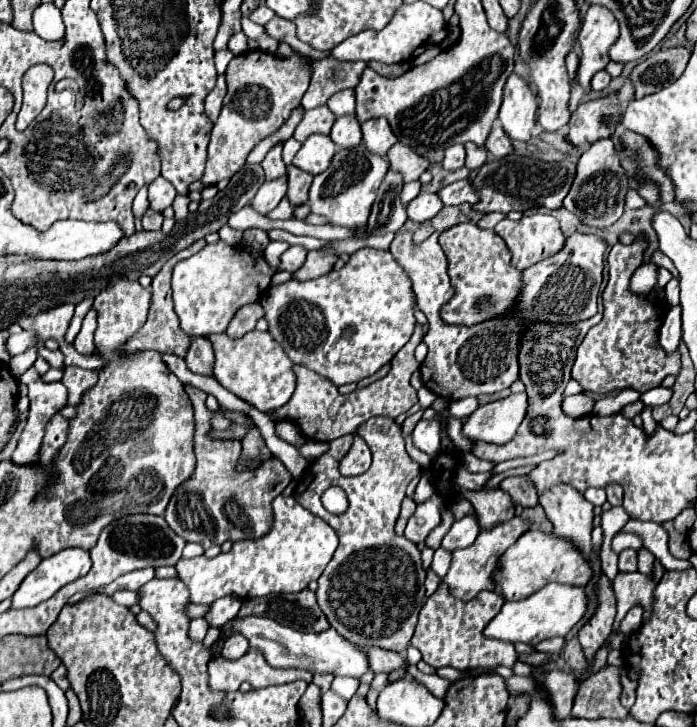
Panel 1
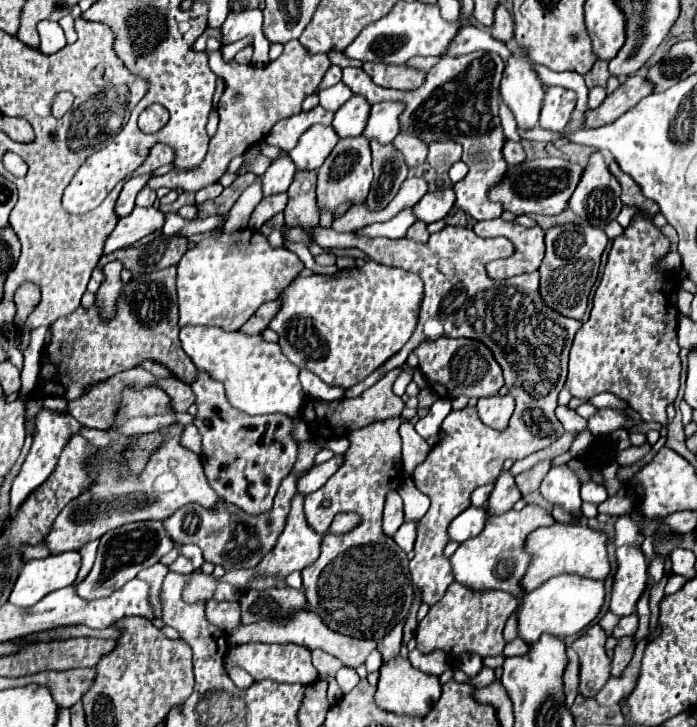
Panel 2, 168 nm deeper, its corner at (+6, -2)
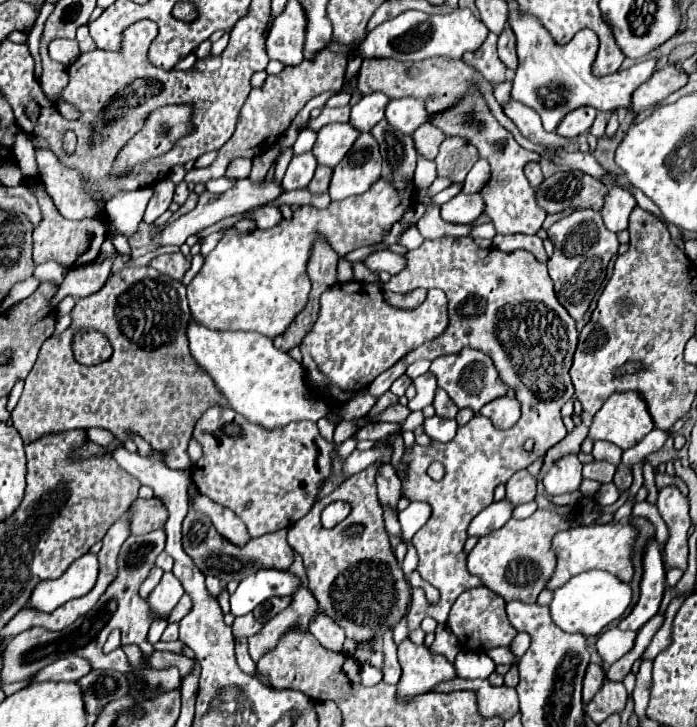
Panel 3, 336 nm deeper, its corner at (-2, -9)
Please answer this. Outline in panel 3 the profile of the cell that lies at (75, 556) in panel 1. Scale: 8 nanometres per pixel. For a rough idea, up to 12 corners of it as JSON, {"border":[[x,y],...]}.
{"border":[[85,554],[63,576],[39,582],[29,606],[53,612],[89,592],[97,556]]}

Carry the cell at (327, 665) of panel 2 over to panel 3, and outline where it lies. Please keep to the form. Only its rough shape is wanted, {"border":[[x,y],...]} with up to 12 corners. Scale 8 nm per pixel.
{"border":[[319,612],[311,634],[329,652],[343,652],[345,634]]}

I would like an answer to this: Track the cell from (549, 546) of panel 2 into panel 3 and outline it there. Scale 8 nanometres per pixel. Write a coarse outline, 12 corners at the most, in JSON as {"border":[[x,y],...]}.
{"border":[[591,524],[555,534],[555,590],[575,574],[633,576],[631,524]]}

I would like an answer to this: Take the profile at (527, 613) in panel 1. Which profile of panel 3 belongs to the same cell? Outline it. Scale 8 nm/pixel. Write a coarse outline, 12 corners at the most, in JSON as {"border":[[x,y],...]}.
{"border":[[589,570],[553,592],[551,620],[597,636],[631,604],[629,584]]}

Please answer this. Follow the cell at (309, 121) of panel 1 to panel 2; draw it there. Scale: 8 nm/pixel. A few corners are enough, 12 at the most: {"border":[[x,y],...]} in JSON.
{"border":[[321,105],[279,121],[269,145],[291,151],[315,123],[331,125],[333,113]]}

